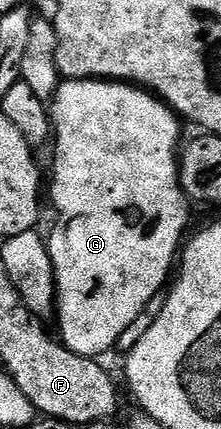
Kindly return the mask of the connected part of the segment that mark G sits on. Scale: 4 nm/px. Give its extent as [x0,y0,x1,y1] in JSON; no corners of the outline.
[46,79,190,357]

